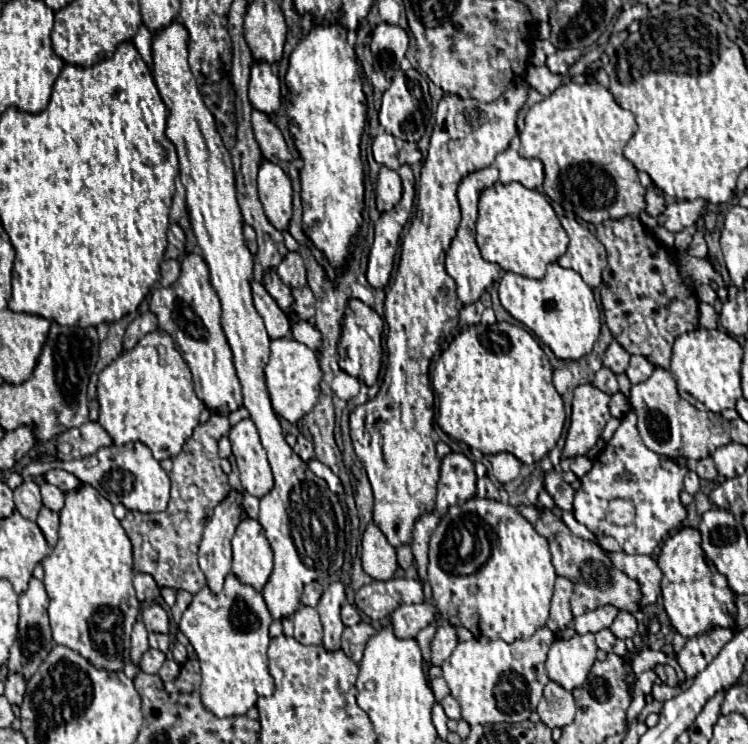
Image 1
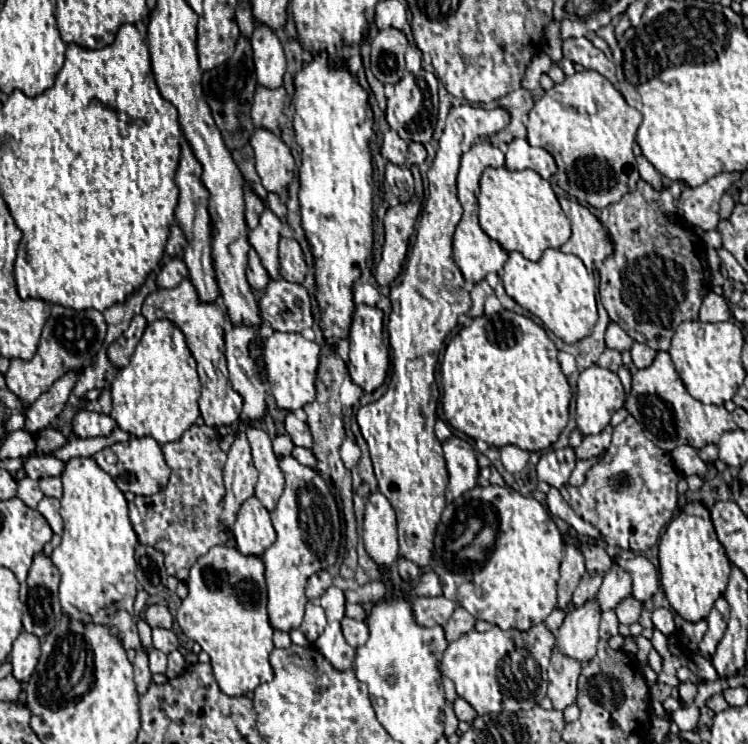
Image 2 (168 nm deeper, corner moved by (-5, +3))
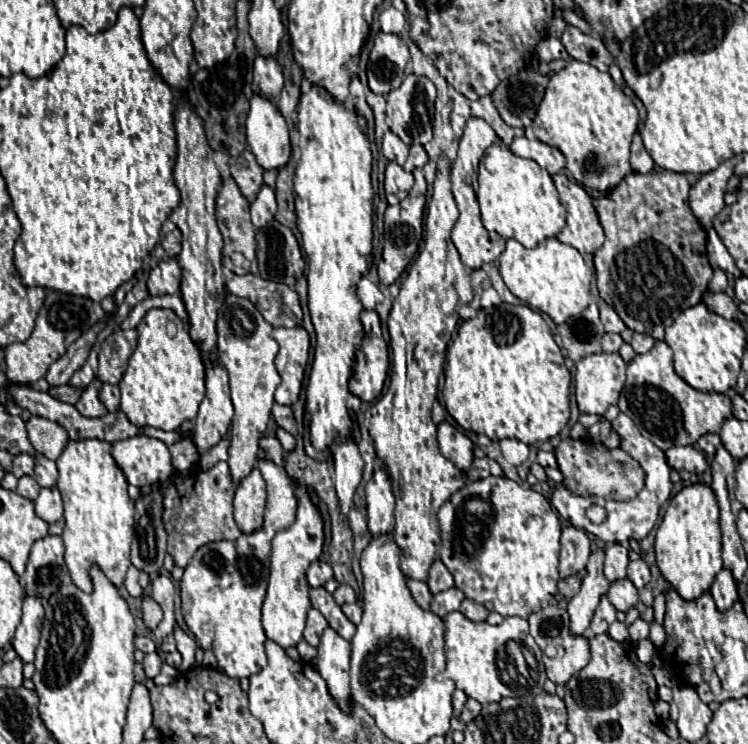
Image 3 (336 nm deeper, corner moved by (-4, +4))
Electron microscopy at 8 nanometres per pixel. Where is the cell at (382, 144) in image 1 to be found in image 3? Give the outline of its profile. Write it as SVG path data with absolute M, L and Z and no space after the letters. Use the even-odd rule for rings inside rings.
M386 132L384 140L382 140L382 154L390 160L396 162L400 166L404 166L406 158L408 158L408 146L394 134L394 132Z

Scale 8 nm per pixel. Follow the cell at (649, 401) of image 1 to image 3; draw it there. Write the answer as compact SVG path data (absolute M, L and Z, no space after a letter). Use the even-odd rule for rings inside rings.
M656 342L650 352L638 354L630 360L618 408L628 414L642 436L660 450L696 444L704 434L718 434L722 422L732 418L732 404L726 394L702 394L674 372L672 350L666 342Z

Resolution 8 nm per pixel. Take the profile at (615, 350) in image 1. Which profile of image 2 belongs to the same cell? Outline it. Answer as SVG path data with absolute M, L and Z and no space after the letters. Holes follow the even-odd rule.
M609 323L609 327L607 327L607 331L605 331L605 343L607 343L607 347L611 347L611 349L619 349L619 351L625 351L625 349L629 349L631 345L633 345L633 339L617 325L617 323Z

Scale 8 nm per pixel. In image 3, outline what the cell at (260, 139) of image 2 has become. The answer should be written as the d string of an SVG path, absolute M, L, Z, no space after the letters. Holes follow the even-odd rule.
M264 96L250 100L246 136L250 152L264 170L280 170L290 162L288 126L278 108Z

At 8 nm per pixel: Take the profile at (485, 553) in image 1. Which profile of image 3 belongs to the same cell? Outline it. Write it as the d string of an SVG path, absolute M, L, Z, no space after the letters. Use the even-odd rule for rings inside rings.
M488 476L484 480L468 482L458 490L438 512L440 520L440 560L454 576L454 586L464 592L468 600L482 604L488 612L498 612L504 618L520 616L528 620L530 614L540 612L550 604L558 592L558 554L560 554L560 520L550 502L532 488L520 486L504 476ZM472 500L480 502L478 510L470 510Z

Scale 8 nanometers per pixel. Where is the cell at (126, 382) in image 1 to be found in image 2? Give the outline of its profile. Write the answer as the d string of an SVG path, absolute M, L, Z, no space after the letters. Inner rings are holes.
M159 319L145 327L129 365L117 371L111 395L111 417L117 425L135 437L153 437L159 445L177 441L199 419L197 399L201 395L201 383L185 335L175 323Z

